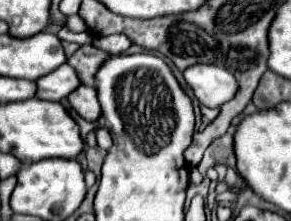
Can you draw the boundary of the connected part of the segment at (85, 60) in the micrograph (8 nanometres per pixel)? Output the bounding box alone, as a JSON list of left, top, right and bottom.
[69,44,109,86]

